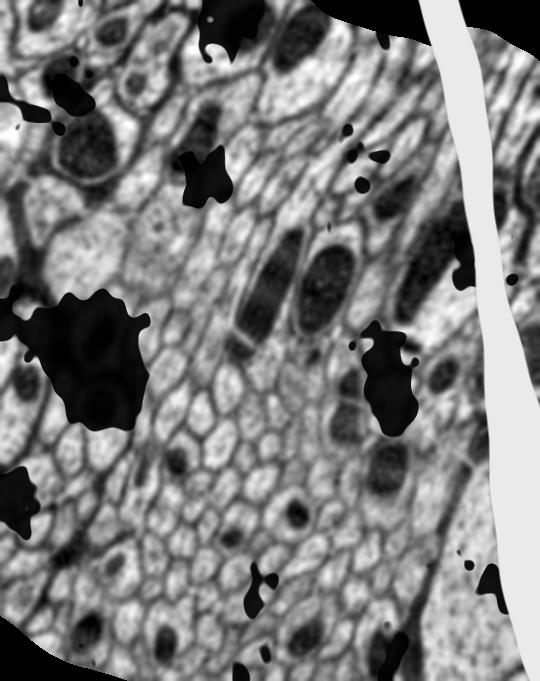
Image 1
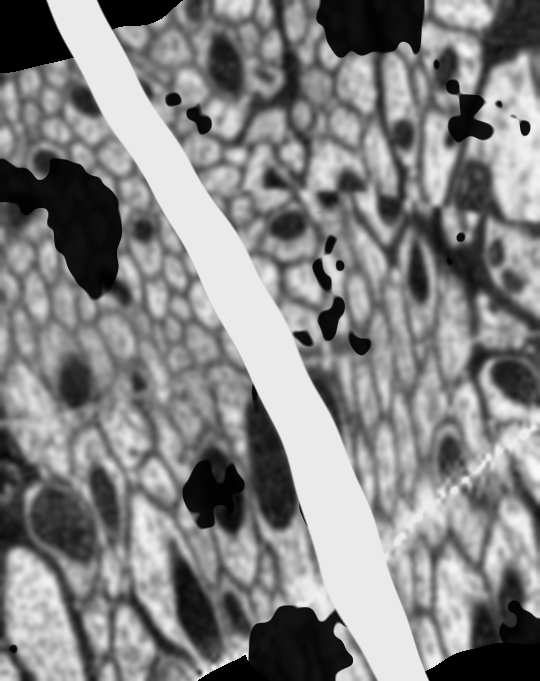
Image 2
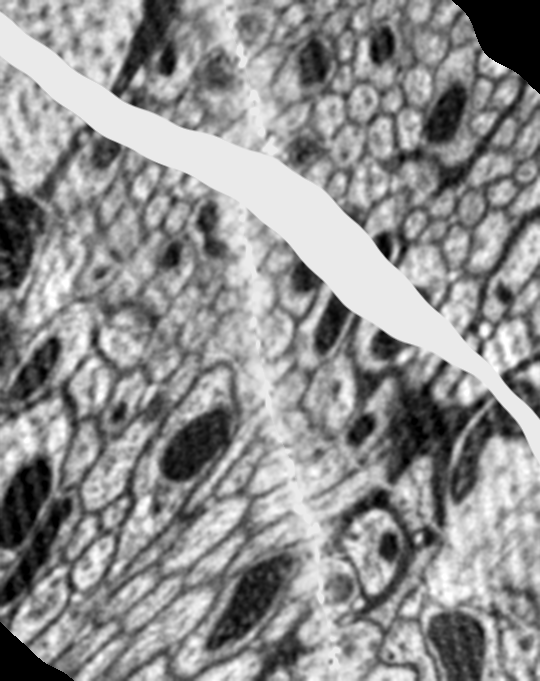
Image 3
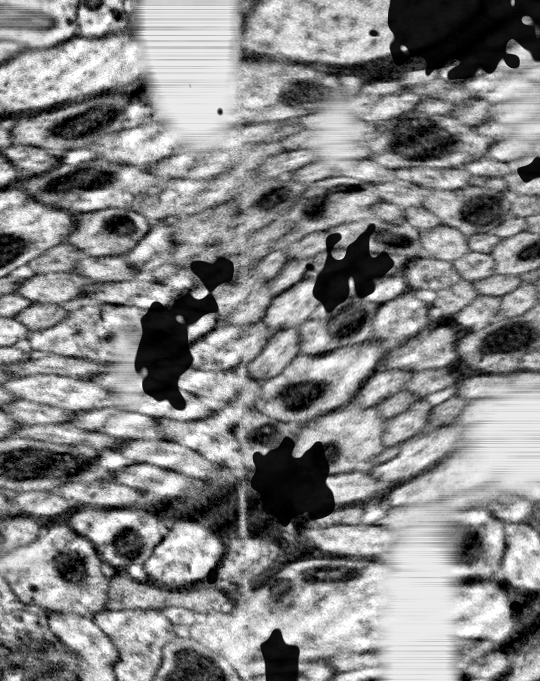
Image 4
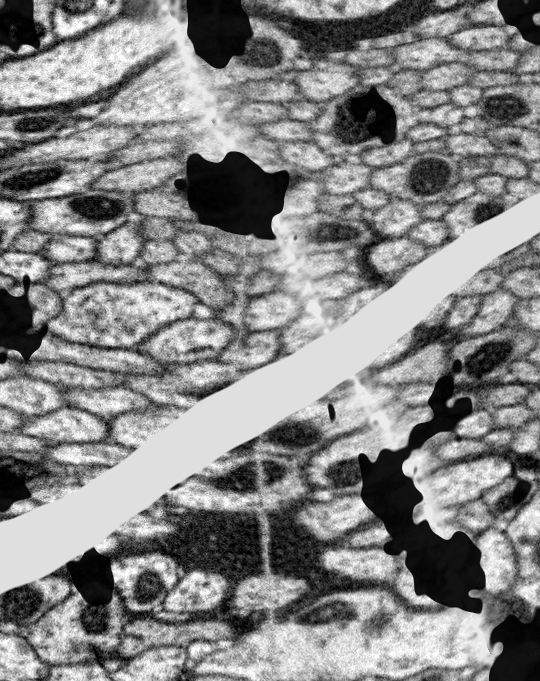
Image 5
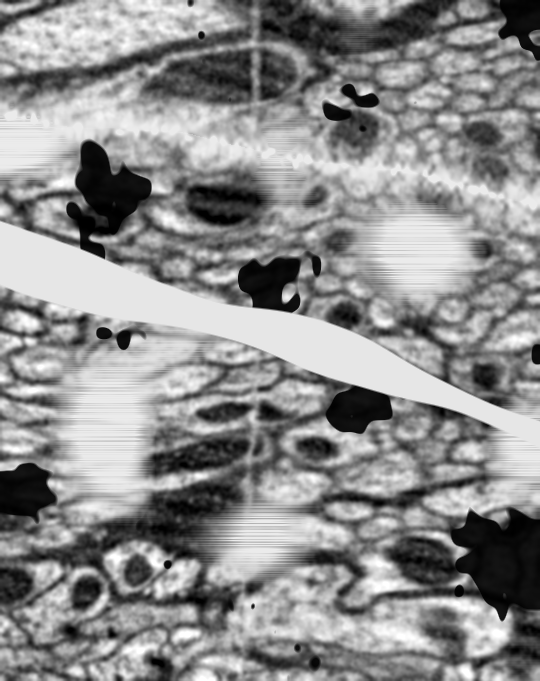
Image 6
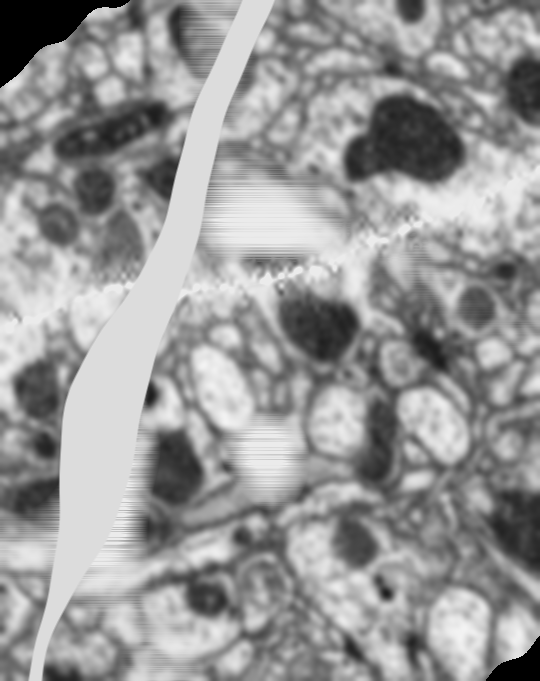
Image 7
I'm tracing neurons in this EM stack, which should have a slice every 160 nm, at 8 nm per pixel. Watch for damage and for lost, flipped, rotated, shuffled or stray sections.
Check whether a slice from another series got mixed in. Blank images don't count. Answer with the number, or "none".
7

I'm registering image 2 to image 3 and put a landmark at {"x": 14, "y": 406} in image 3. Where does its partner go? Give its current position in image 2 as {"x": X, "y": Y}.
{"x": 132, "y": 574}

